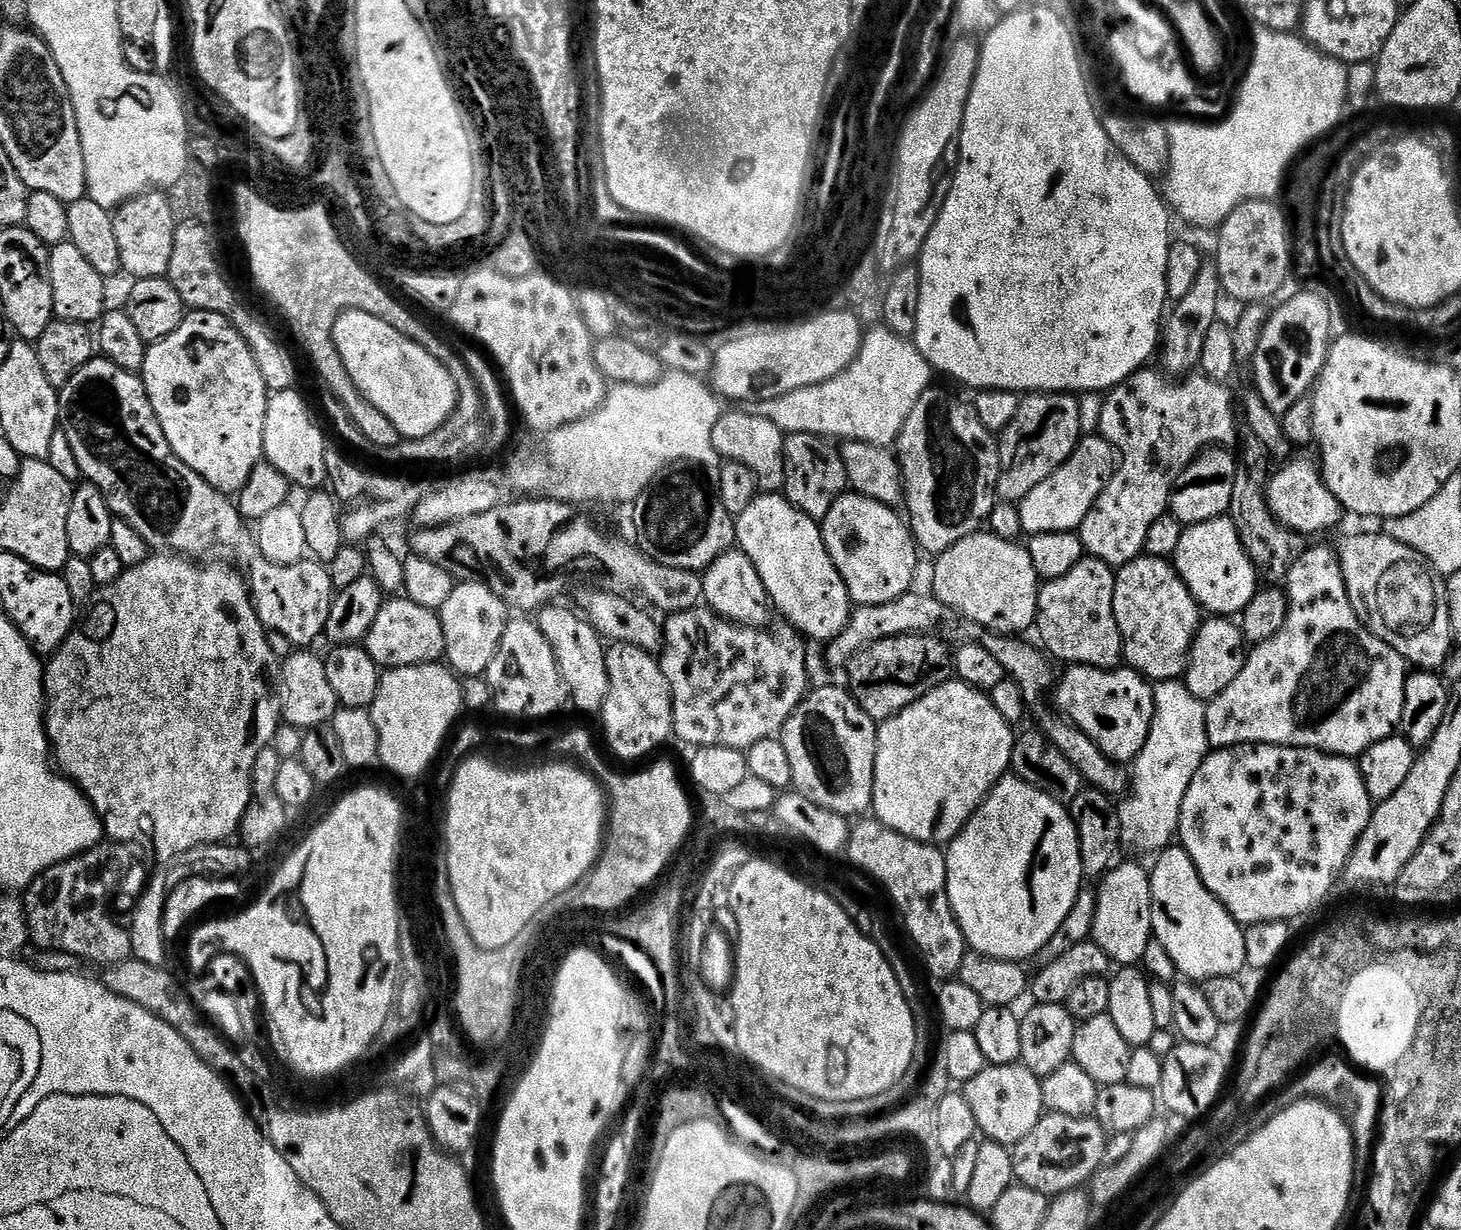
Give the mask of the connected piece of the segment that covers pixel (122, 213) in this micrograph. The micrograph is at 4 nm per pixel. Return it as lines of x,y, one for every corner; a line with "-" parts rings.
149,190
115,209
112,221
114,239
118,241
120,266
136,280
167,277
170,254
174,254
174,230
178,223
178,215
176,216
171,202
164,196
167,195
163,191

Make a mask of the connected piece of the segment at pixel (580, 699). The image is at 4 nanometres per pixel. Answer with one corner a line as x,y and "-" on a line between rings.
553,602
535,613
534,623
542,630
542,638
550,642
550,650
554,650
554,658
558,662
560,676
564,679
564,687
573,704
580,712
599,713
606,702
606,694
610,690
610,674
606,670
605,641
592,629
591,624
579,611
571,612
563,608
560,602

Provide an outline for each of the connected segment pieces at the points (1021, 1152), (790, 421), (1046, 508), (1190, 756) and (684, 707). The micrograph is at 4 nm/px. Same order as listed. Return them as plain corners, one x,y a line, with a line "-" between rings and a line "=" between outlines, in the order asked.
1048,1112
1038,1126
1012,1148
1015,1183
1038,1190
1049,1198
1083,1189
1104,1164
1107,1145
1104,1127
1093,1117
1070,1118
1070,1114
=
879,326
863,333
860,352
844,372
839,372
837,376
821,384
787,392
778,398
749,400
746,411
766,418
766,422
774,422
774,426
778,426
778,430
785,434
809,432
825,438
840,436
841,441
861,440
867,444
892,446
899,441
902,426
906,418
910,418
910,410
914,410
914,402
918,402
918,398
922,398
922,394
933,383
932,376
934,377
932,365
911,339
899,336
885,326
=
1085,435
1077,444
1072,457
1058,466
1058,470
1054,470
1046,482
1034,486
1034,490
1030,490
1030,494
1019,501
1025,533
1076,532
1116,473
1117,463
1116,447
1105,436
=
1183,679
1161,680
1152,689
1154,718
1146,746
1137,754
1130,772
1130,791
1119,801
1121,845
1136,852
1159,854
1177,839
1180,811
1198,766
1210,751
1206,738
1206,704
1190,694
=
697,606
690,610
673,612
663,621
664,646
658,653
660,669
666,674
666,682
670,682
672,695
672,731
675,739
680,739
684,744
692,744
693,749
709,748
710,746
726,746
747,750
754,746
754,742
773,739
777,734
783,733
784,724
794,714
794,710
802,703
810,691
808,684
808,648
805,637
801,636
791,624
780,622
773,632
768,632
767,627
747,628
744,624
734,624
731,620
723,618
707,606

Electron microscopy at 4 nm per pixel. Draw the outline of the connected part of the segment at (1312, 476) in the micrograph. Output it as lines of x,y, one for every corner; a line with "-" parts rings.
1293,458
1287,462
1281,463
1280,468
1271,473
1268,482
1268,505
1270,510
1285,524
1290,530
1301,534
1309,534
1308,532
1328,532
1331,528
1336,528
1340,524
1340,519
1346,516
1345,510
1338,502
1338,498
1334,498
1334,494
1330,490
1330,486
1326,486
1324,474
1320,471
1315,463
1312,464
1308,460
1299,460

